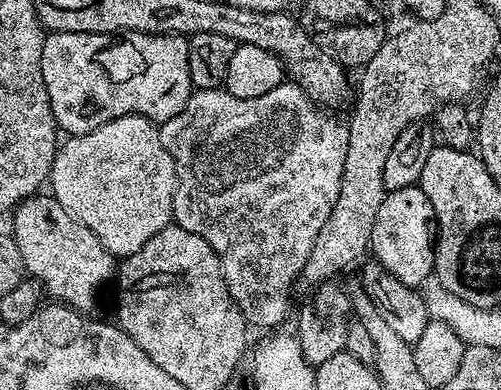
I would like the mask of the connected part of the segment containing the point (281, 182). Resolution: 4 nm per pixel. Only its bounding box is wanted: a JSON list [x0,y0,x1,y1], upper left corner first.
[158,80,348,329]

